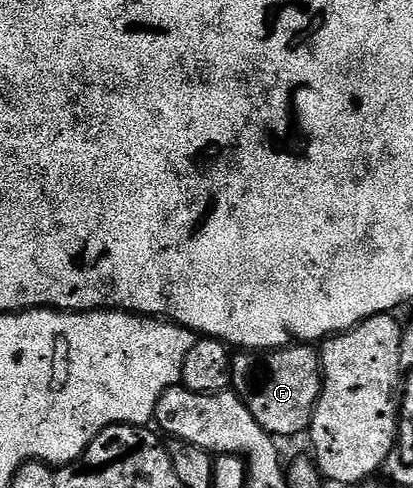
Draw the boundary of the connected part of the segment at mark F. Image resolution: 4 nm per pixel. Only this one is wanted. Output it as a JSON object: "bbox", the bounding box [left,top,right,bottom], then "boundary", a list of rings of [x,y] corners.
{"bbox":[230,345,322,435],"boundary":[[[291,345],[265,353],[238,353],[230,365],[232,390],[248,405],[260,429],[270,435],[298,435],[309,432],[312,413],[322,392],[320,355],[313,346]]]}

